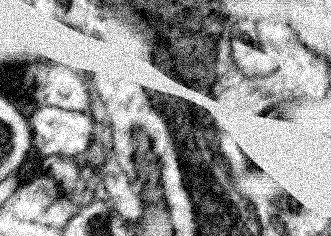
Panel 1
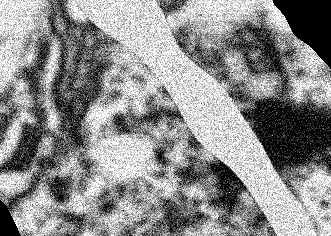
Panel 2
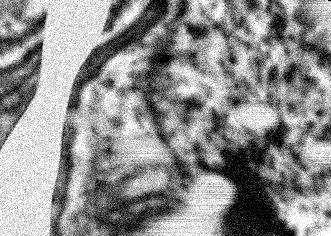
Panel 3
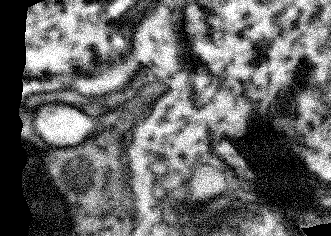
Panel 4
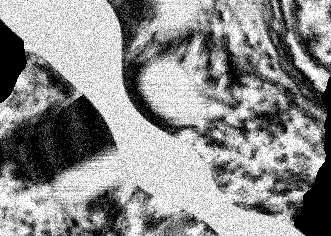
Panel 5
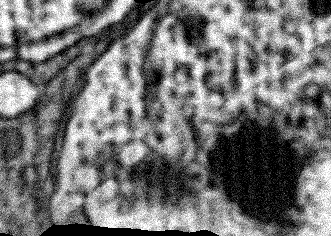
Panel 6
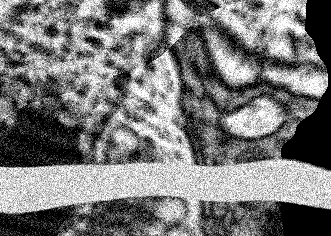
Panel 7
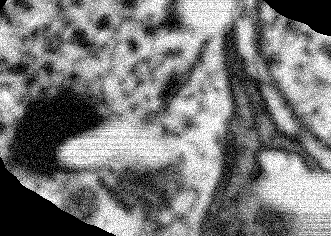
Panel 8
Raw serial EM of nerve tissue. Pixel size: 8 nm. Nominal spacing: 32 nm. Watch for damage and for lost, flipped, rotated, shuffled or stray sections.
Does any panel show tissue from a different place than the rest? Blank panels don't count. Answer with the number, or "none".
1

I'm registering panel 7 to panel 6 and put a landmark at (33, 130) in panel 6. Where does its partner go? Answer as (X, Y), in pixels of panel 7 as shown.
(226, 152)

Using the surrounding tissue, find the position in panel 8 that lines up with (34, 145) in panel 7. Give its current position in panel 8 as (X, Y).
(66, 112)

